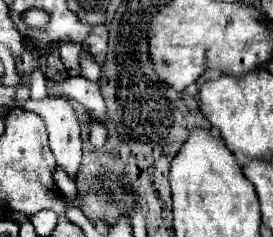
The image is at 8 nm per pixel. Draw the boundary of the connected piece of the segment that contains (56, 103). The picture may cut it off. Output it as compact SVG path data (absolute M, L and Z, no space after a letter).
M47 96L41 102L27 100L21 108L39 114L49 132L49 146L57 160L57 166L63 168L71 178L77 178L81 166L81 136L79 124L73 106L63 96Z

